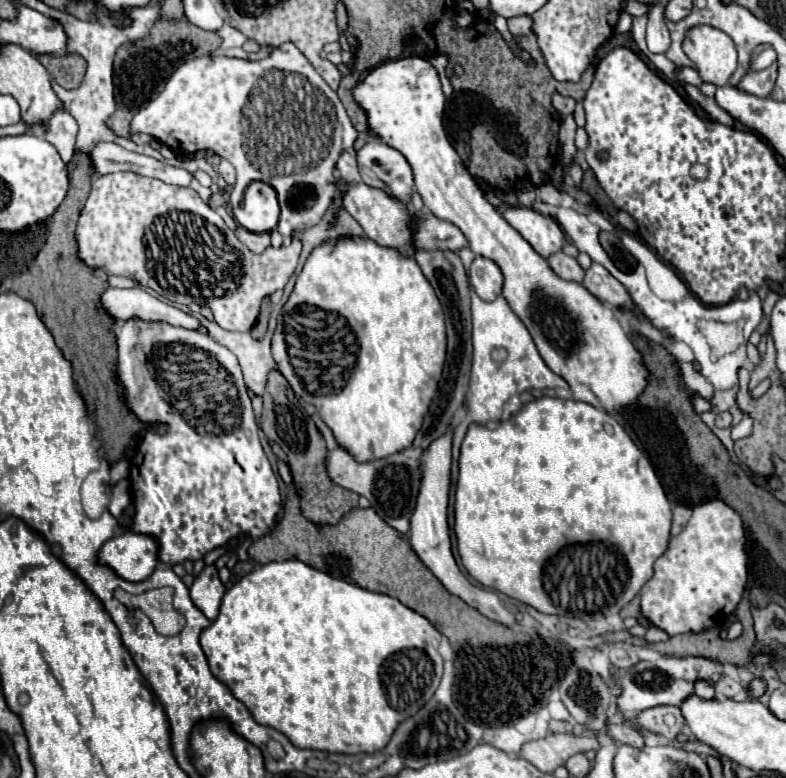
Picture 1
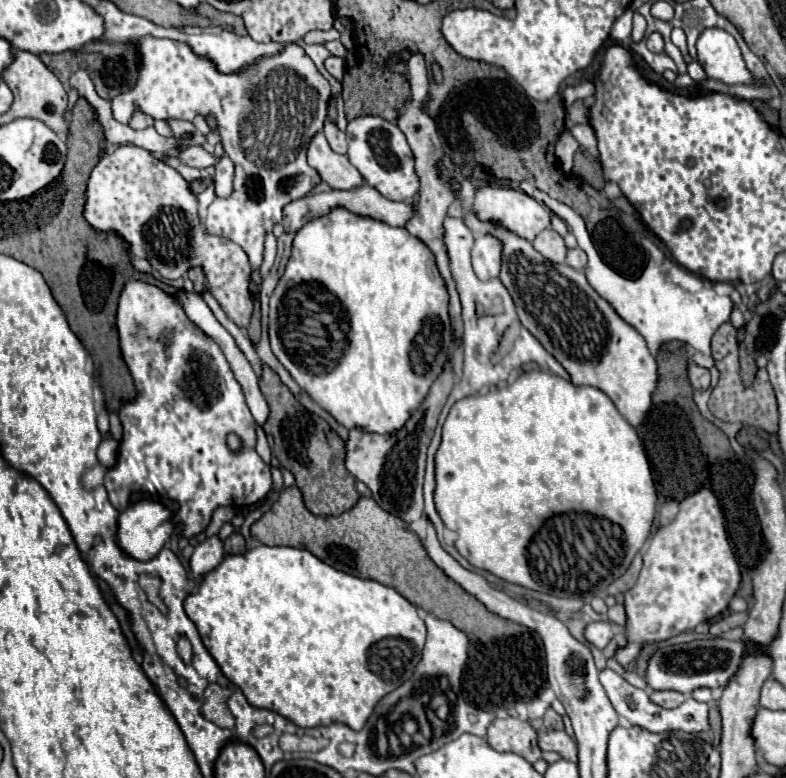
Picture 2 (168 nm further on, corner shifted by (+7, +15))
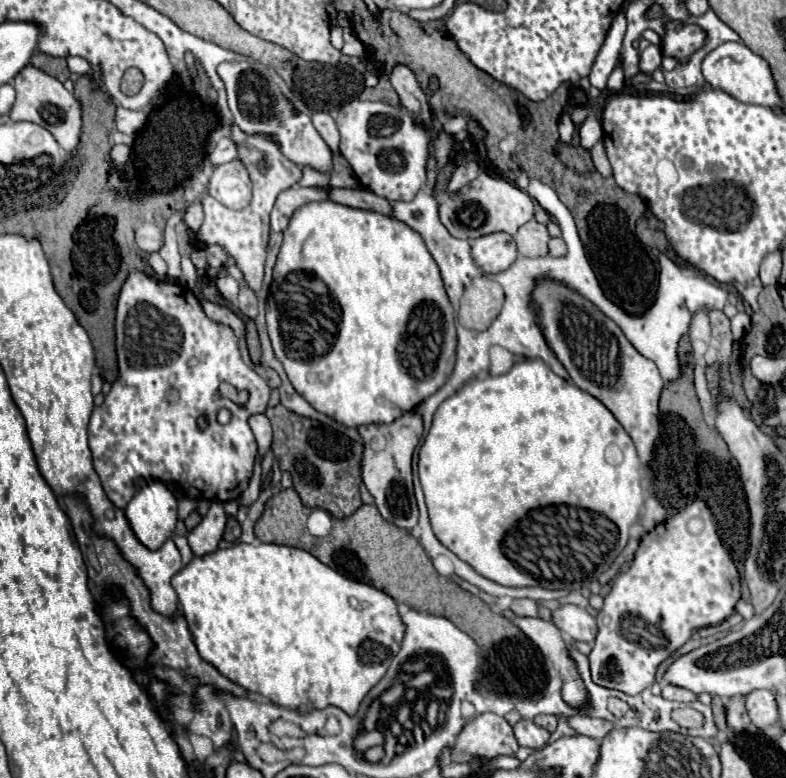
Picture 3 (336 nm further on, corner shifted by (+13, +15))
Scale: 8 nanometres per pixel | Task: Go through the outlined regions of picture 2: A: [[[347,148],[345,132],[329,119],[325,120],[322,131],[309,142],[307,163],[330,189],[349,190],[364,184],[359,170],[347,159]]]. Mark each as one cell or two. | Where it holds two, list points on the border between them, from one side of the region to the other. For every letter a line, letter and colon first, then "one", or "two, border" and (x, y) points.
A: two, border (322, 130), (328, 145), (333, 150), (345, 154)

